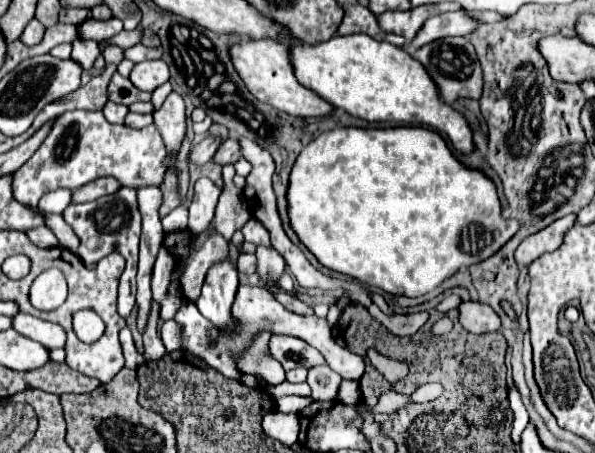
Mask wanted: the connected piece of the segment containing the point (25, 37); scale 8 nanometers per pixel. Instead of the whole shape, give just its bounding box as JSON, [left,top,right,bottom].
[19,19,45,45]

